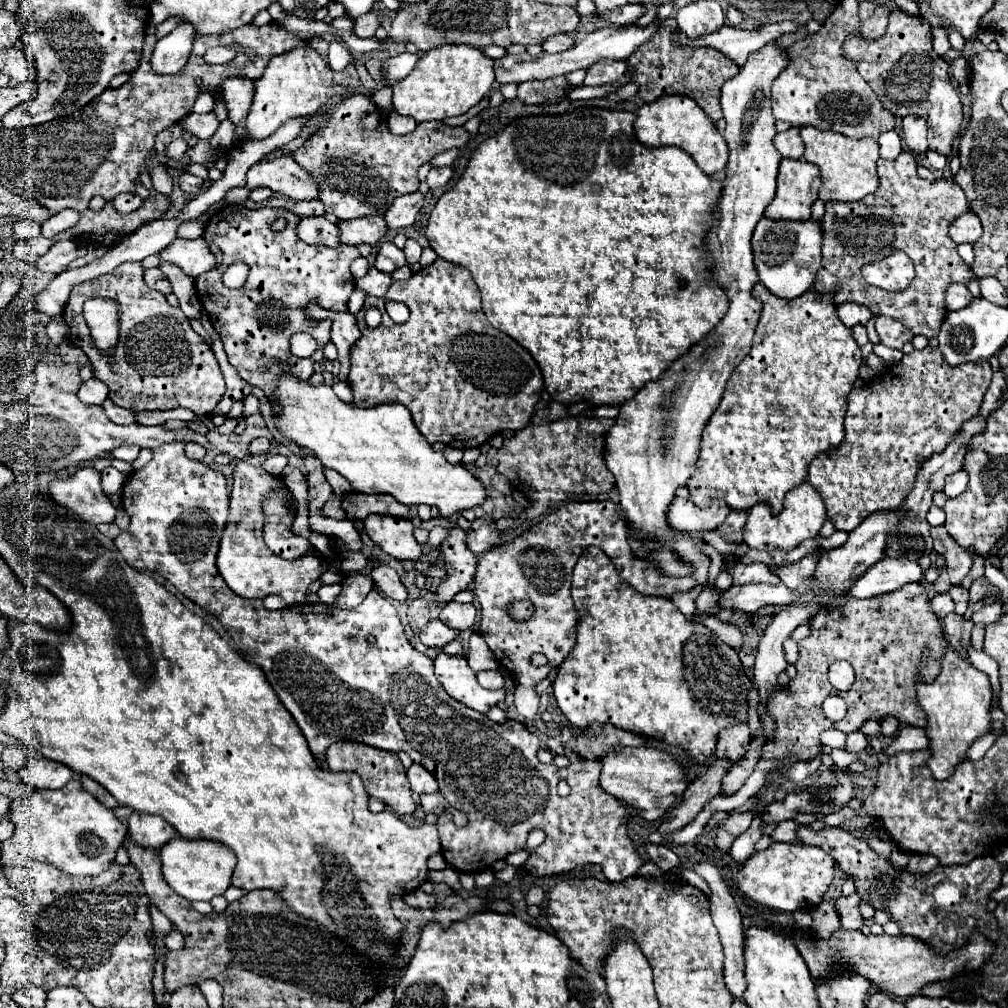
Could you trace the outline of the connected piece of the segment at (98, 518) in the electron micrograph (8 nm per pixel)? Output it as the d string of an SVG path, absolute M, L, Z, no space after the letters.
M79 468L69 478L55 478L49 484L53 500L77 512L89 524L113 522L117 508L107 500L101 488L101 474L95 468Z

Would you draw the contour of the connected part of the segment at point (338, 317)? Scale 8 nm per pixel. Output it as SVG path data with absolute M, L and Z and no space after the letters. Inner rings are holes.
M331 312L333 328L331 328L331 342L337 346L337 360L341 364L339 380L347 380L349 368L351 368L351 348L361 338L361 330L355 322L355 316L349 312Z

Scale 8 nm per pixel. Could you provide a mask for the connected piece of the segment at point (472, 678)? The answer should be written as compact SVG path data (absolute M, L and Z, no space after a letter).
M441 652L435 658L435 676L451 698L477 712L485 714L505 700L505 690L485 690L479 686L475 672L463 656L449 656Z

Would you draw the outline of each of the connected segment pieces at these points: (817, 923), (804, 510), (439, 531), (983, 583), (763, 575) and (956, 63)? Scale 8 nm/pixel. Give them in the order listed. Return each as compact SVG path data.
M835 900L829 902L821 902L819 906L813 908L811 916L813 916L813 924L811 930L819 936L819 938L831 938L831 934L839 928L839 914L833 908Z
M803 482L801 486L795 486L789 490L789 494L783 500L783 510L779 516L771 514L771 508L765 504L755 504L747 516L747 522L743 526L743 544L757 550L767 548L779 548L779 550L793 550L807 538L815 538L825 522L825 504L821 502L821 494L813 490L813 486L807 486Z
M441 526L433 528L433 530L429 532L427 542L423 544L423 552L425 552L425 554L429 554L429 552L431 552L431 548L437 548L437 546L443 542L443 538L445 538L445 534L447 534L447 532L449 532L449 528L441 528Z
M981 576L981 578L973 580L973 584L969 588L969 602L975 604L985 598L993 598L993 604L1001 606L1001 590L997 586L993 586L985 576Z
M723 564L733 576L733 584L753 584L753 582L769 582L773 584L773 574L765 564Z
M957 56L953 62L951 62L951 76L957 78L959 84L965 84L967 82L967 74L969 74L969 64L963 56Z

